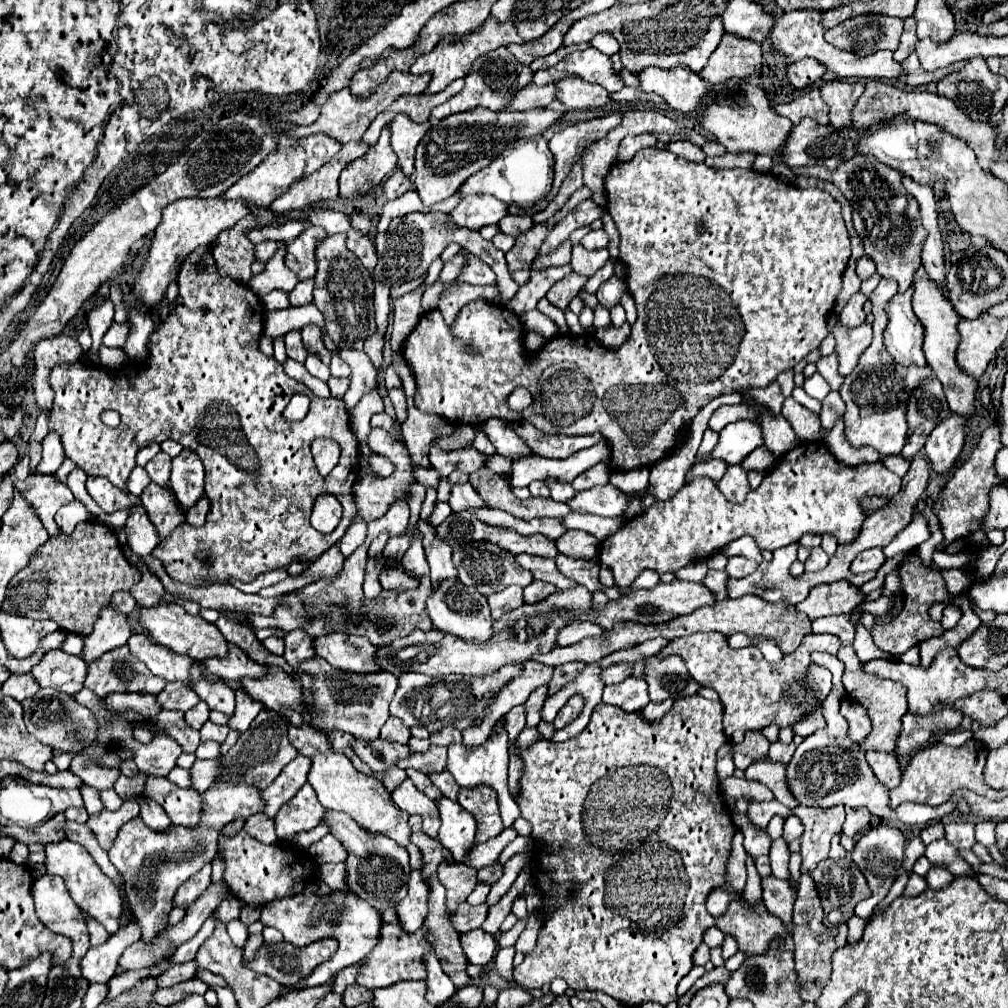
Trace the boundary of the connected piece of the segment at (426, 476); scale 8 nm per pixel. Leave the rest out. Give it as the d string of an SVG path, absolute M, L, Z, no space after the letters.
M413 464L413 468L415 468L415 478L423 484L423 486L437 486L439 484L439 472L435 472L435 470L427 470L427 468L423 468L423 466L417 466L417 464Z

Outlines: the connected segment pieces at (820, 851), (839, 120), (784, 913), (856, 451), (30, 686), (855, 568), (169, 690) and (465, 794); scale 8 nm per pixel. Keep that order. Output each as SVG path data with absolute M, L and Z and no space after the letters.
M843 806L833 808L793 808L793 816L797 816L805 828L801 836L801 873L813 872L813 868L827 858L829 842L835 834L841 832L845 822Z
M839 80L839 82L825 82L825 84L821 84L819 90L821 90L823 100L831 108L831 112L829 112L831 124L835 124L835 128L849 128L851 112L857 104L857 98L861 96L863 84Z
M769 876L763 882L763 904L765 904L765 908L786 925L792 922L793 902L795 902L795 896L787 886L789 886L787 880L777 880L773 876Z
M837 420L835 426L831 428L831 432L827 434L827 448L829 452L843 464L847 466L855 466L855 464L873 464L879 462L879 454L873 448L853 448L843 434L843 420Z
M11 674L3 684L1 684L3 692L7 692L11 698L15 700L25 700L25 698L31 698L37 690L39 690L39 684L33 680L31 674Z
M871 548L871 550L863 550L857 560L851 564L851 572L853 574L861 574L861 572L869 572L869 570L879 570L885 562L885 556L881 552L881 548Z
M167 682L163 692L157 696L161 706L167 710L189 710L199 702L199 696L193 692L191 686L179 682Z
M477 786L477 788L461 788L457 802L469 810L477 820L477 838L475 842L485 842L497 836L503 830L499 808L497 808L497 794L493 788Z

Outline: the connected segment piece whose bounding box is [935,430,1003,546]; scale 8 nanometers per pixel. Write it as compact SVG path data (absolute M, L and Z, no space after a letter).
M985 430L981 434L979 444L975 446L973 454L969 456L969 460L955 472L953 480L947 482L947 486L943 488L943 496L941 502L935 504L935 512L941 520L943 526L943 546L969 536L971 532L975 532L979 528L981 518L985 516L987 508L989 508L989 490L997 484L1001 484L1003 480L999 480L993 472L993 458L997 454L997 450L1001 448L1001 440L999 440L999 430Z

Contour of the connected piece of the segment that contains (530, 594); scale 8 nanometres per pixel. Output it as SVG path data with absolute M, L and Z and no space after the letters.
M533 580L527 588L525 588L525 602L527 604L533 604L533 602L539 602L543 600L545 596L549 596L553 590L553 584L547 584L547 582L541 582L541 580Z

